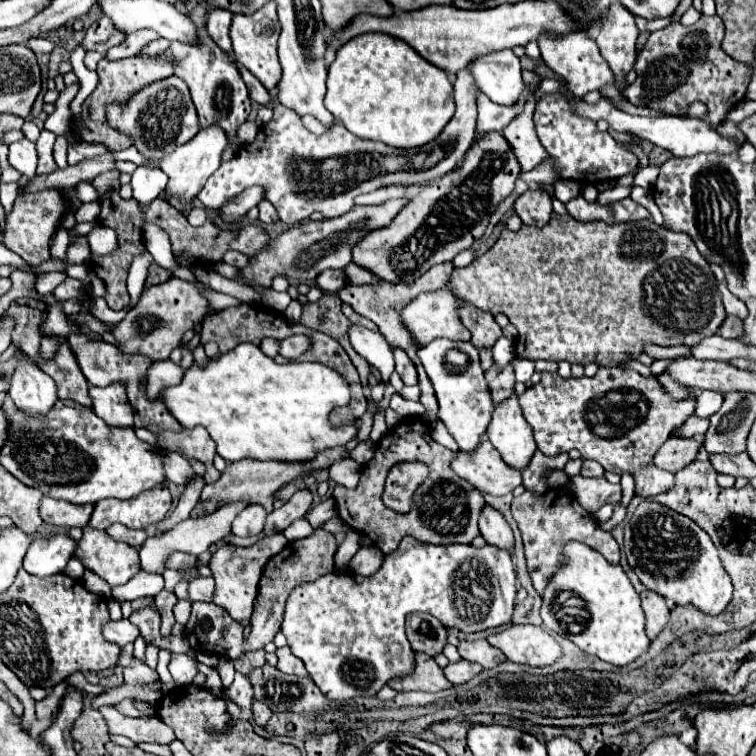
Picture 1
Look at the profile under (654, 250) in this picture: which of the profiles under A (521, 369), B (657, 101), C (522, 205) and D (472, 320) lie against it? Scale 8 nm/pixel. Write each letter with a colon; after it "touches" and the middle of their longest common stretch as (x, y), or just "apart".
A: touches (525, 357)
B: apart
C: touches (539, 226)
D: touches (479, 307)

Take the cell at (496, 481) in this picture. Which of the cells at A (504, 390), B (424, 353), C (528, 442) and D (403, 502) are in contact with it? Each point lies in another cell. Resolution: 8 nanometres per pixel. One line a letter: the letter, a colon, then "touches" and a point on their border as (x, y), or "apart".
A: apart
B: touches (475, 445)
C: touches (501, 455)
D: apart

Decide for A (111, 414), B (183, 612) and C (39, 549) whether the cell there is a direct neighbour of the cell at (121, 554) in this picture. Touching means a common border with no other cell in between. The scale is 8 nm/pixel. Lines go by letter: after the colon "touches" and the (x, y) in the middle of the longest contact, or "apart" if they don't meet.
A: apart
B: apart
C: touches (76, 550)

